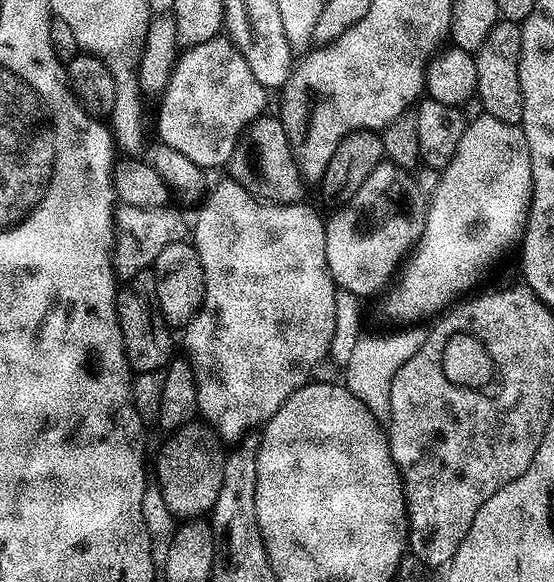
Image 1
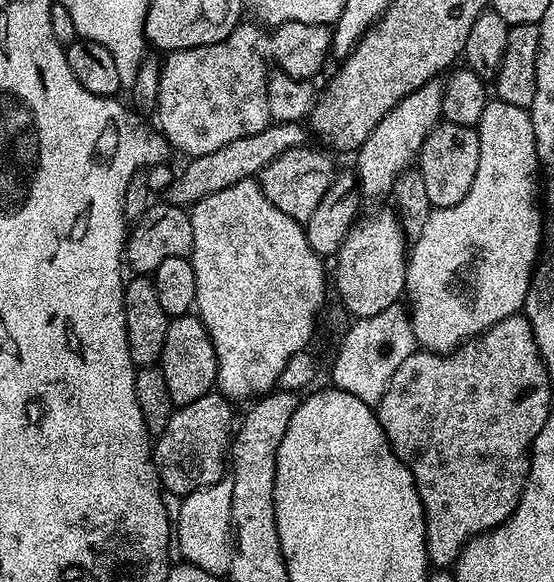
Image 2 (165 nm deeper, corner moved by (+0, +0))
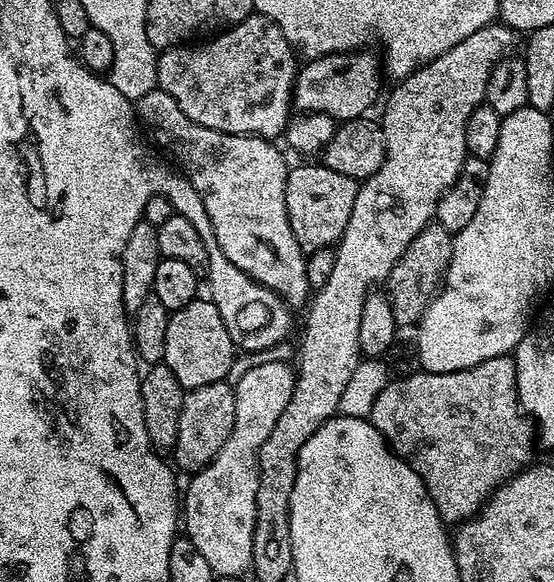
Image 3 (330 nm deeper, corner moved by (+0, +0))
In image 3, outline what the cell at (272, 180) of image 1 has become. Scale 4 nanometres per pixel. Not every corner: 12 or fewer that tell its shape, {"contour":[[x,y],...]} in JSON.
{"contour":[[300,164],[286,214],[300,249],[332,248],[350,222],[358,181]]}

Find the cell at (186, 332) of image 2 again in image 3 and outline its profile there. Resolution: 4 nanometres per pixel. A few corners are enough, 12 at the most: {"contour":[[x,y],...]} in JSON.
{"contour":[[218,307],[171,313],[164,365],[185,390],[228,380],[238,347]]}

